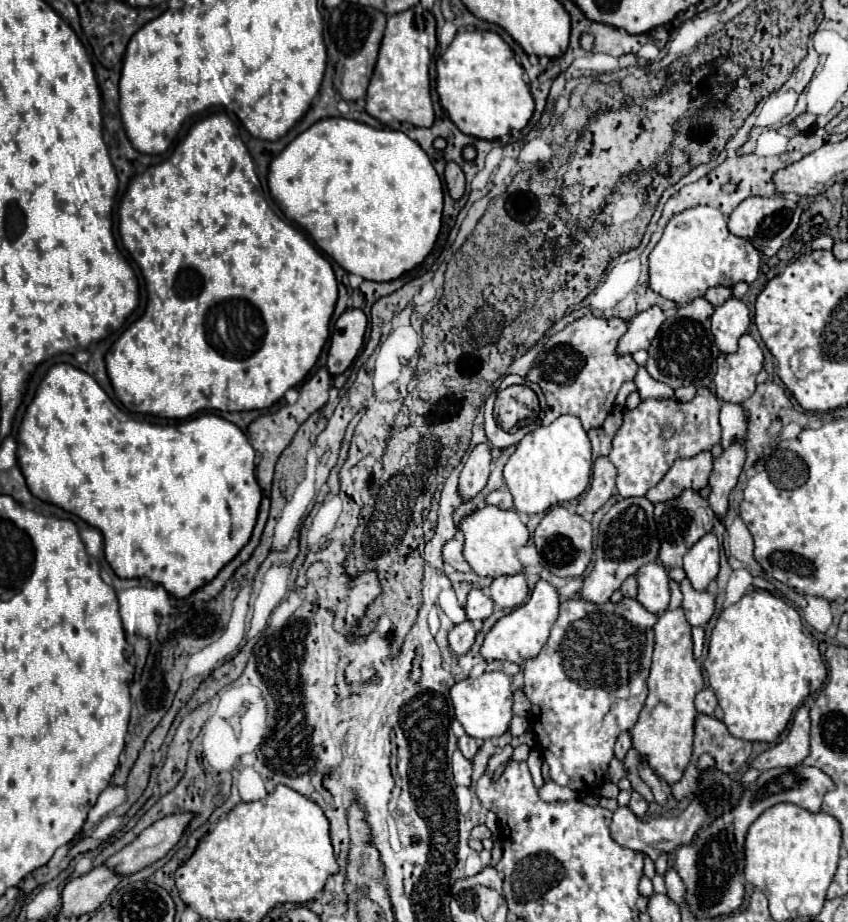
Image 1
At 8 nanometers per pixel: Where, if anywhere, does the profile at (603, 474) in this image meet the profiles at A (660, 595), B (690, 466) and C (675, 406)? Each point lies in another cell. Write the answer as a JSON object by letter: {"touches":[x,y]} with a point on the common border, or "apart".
{"A":"apart","B":"apart","C":{"touches":[616,471]}}

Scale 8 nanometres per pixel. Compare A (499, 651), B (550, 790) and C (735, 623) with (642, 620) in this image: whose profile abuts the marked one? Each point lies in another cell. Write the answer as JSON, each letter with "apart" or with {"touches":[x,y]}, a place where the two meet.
{"A":{"touches":[547,639]},"B":{"touches":[565,786]},"C":"apart"}

